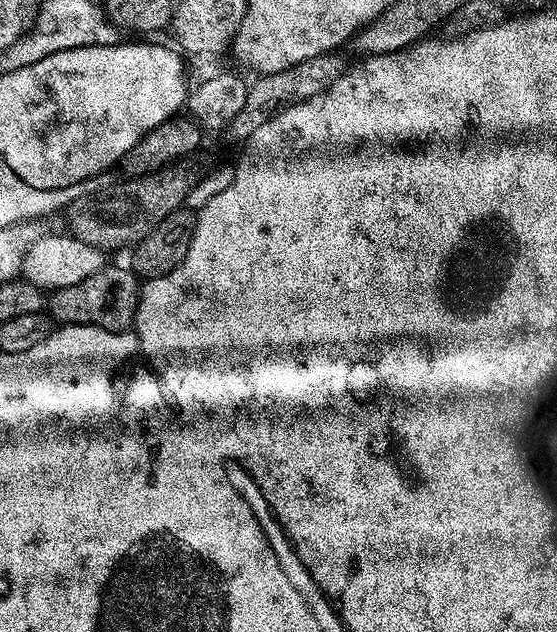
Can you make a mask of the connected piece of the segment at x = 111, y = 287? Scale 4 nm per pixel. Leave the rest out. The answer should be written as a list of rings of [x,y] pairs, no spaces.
[[[106,265],[98,273],[86,277],[86,281],[78,281],[78,285],[66,285],[51,292],[46,303],[51,318],[60,325],[87,323],[101,331],[129,330],[136,317],[142,283],[135,271],[124,267]]]

